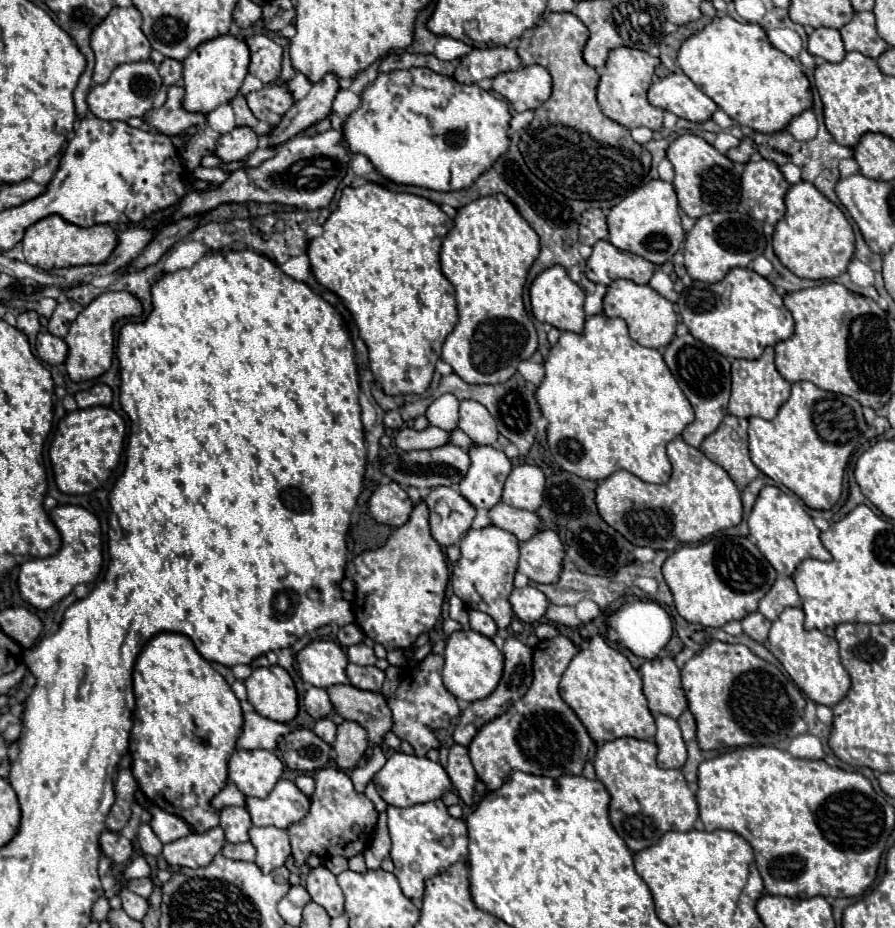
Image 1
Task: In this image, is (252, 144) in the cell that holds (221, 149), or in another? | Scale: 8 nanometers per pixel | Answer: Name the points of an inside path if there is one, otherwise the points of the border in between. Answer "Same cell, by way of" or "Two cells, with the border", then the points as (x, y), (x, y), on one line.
Same cell, by way of (227, 152)

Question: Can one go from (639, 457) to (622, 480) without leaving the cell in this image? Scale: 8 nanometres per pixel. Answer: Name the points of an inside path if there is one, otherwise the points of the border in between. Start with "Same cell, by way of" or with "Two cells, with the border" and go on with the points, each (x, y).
Two cells, with the border (597, 481), (608, 478), (608, 476), (611, 476), (618, 470), (628, 470), (628, 472), (632, 472), (640, 480), (654, 484)

